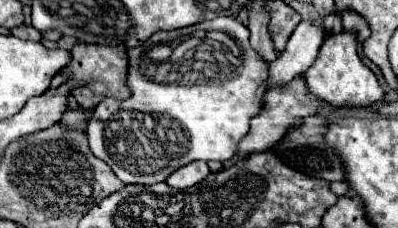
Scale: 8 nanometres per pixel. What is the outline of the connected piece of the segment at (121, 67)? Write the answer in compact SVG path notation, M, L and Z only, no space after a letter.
M77 43L71 51L71 55L73 55L73 59L63 69L63 73L71 73L71 81L81 81L87 85L87 87L77 87L71 91L83 109L87 109L87 111L95 109L105 97L115 97L115 99L129 97L131 91L127 87L127 47L105 47L105 45Z

